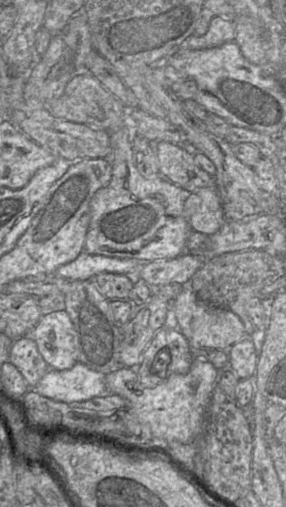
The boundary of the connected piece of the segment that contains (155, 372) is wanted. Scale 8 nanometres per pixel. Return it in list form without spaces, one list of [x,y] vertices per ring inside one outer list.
[[[166,328],[159,330],[144,351],[137,376],[144,387],[155,387],[169,376],[169,366],[164,359],[164,348],[169,350]]]

